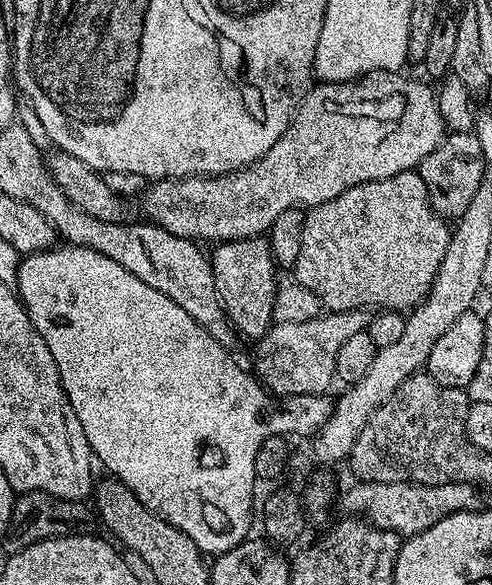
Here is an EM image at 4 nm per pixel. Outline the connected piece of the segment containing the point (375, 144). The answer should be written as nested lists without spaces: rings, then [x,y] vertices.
[[[380,72],[366,75],[353,82],[319,82],[312,85],[306,96],[303,97],[302,102],[299,103],[299,107],[296,108],[295,115],[291,117],[289,128],[285,128],[281,140],[277,140],[277,144],[273,144],[273,148],[269,148],[269,152],[265,152],[265,156],[261,156],[258,160],[252,162],[250,166],[245,166],[241,170],[234,170],[228,174],[213,174],[193,178],[161,178],[152,181],[148,185],[151,187],[143,194],[143,210],[148,214],[144,215],[154,225],[173,232],[173,236],[202,240],[204,243],[207,241],[211,242],[210,244],[237,242],[241,238],[258,238],[266,235],[270,231],[273,220],[277,220],[277,216],[281,216],[281,212],[300,208],[314,208],[333,200],[337,196],[341,196],[341,192],[345,192],[354,186],[360,186],[366,182],[385,180],[386,178],[395,178],[401,172],[415,170],[419,162],[425,160],[425,156],[429,156],[429,152],[433,152],[443,143],[445,127],[441,112],[438,110],[436,91],[432,88],[430,90],[423,82],[414,82],[411,78],[402,78],[403,76],[399,72]]]

